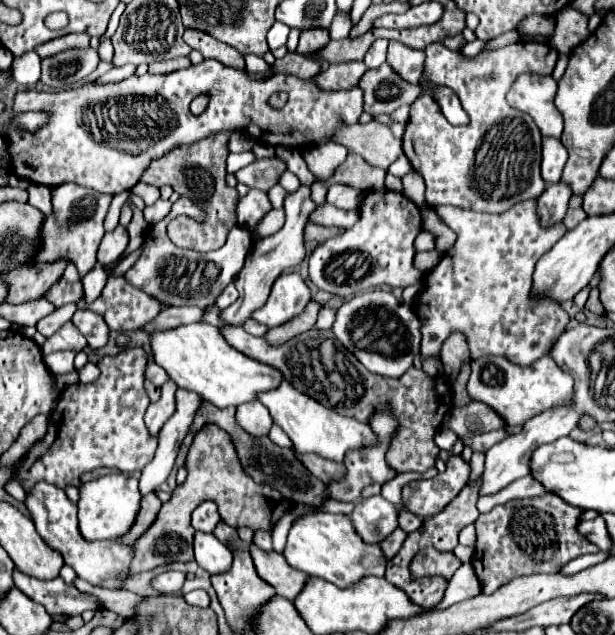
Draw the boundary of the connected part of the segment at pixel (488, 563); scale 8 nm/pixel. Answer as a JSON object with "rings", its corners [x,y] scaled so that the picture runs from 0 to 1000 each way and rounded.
{"rings":[[[907,780],[872,786],[836,786],[807,795],[774,817],[774,868],[767,890],[787,934],[803,934],[836,909],[862,902],[907,902],[911,893],[950,871],[972,871],[972,861],[937,836],[946,802],[917,792]]]}

